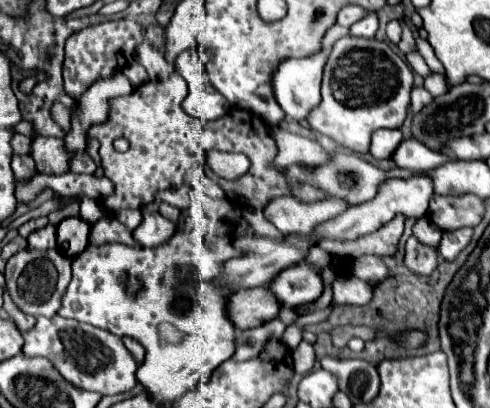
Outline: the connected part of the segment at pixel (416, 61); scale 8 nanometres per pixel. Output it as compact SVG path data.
M418 51L408 54L406 60L409 65L412 65L413 71L421 75L423 78L427 77L431 73L426 62L424 62L424 59Z

